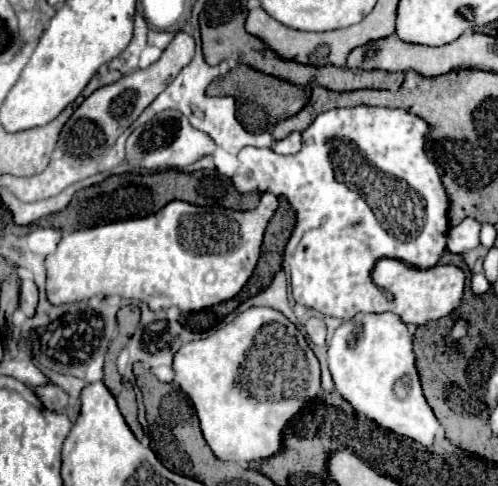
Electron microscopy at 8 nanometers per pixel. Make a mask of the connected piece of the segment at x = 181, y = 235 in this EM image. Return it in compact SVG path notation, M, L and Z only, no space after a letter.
M264 194L260 204L250 212L236 212L220 206L200 208L196 204L188 204L182 200L174 200L166 204L160 212L134 218L102 224L96 228L84 228L70 232L62 238L56 252L46 256L46 294L52 304L88 300L96 294L118 294L122 298L136 298L150 306L150 310L162 310L170 306L178 306L184 312L204 310L226 300L232 300L242 292L246 282L250 280L258 258L262 236L278 210L278 198L274 194Z

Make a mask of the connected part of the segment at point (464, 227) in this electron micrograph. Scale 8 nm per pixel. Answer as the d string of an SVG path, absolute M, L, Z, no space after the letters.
M474 218L462 220L458 226L452 226L448 232L448 250L450 252L468 252L480 246L480 224Z

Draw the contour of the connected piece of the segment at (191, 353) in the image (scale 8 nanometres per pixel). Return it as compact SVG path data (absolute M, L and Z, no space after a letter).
M250 308L246 312L240 312L226 328L214 332L210 338L206 340L196 340L196 342L190 342L186 346L180 348L180 352L174 356L174 372L176 372L176 378L174 382L192 398L194 402L194 408L196 408L196 414L198 414L198 420L200 420L200 426L202 426L202 432L204 432L204 438L208 442L208 446L212 448L212 452L220 458L220 460L232 460L232 462L238 462L238 464L250 464L250 462L260 462L260 460L266 460L266 458L272 458L276 456L276 452L280 452L280 448L284 448L284 432L288 428L288 424L292 422L292 418L296 416L296 412L300 412L300 408L304 408L304 404L308 404L308 400L316 400L316 396L324 396L324 390L322 390L322 382L320 382L320 362L316 358L316 354L312 352L312 348L308 346L306 338L300 334L300 330L278 310L274 308Z

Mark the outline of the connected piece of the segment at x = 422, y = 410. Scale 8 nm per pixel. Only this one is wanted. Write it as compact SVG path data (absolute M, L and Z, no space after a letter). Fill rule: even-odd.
M394 312L356 314L336 328L328 344L328 368L336 390L378 426L430 446L440 424L422 392L412 350L412 334Z

